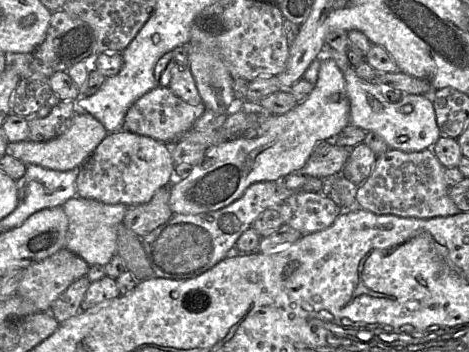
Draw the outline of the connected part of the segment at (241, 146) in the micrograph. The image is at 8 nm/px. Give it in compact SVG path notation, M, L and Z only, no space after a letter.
M321 58L317 82L310 95L289 112L270 115L257 130L254 138L235 138L206 149L203 159L194 165L189 175L173 180L170 185L169 205L173 214L201 214L219 210L240 198L252 184L273 180L302 172L318 141L332 140L349 125L350 106L345 90L345 80L336 62Z

